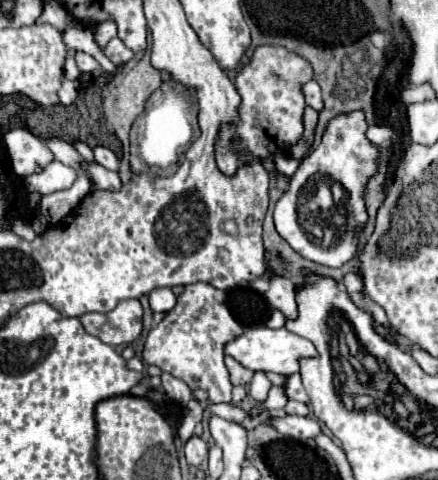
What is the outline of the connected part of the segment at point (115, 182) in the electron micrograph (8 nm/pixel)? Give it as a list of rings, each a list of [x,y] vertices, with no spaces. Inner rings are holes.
[[[88,163],[88,173],[94,179],[94,189],[106,189],[106,191],[118,191],[122,187],[122,181],[118,173],[112,173],[104,169],[98,163]]]

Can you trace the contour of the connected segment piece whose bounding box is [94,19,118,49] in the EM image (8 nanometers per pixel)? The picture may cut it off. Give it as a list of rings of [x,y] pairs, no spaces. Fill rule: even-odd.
[[[108,19],[108,21],[104,21],[104,23],[100,23],[100,27],[96,29],[96,33],[94,33],[94,39],[96,39],[96,43],[100,45],[100,49],[112,39],[112,37],[116,37],[118,35],[118,31],[116,31],[116,21],[114,19]]]

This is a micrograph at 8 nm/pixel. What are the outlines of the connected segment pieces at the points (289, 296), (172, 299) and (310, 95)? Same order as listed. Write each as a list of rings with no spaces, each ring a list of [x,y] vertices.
[[[272,277],[266,299],[286,319],[296,319],[296,291],[290,281],[286,281],[284,277]]]
[[[160,287],[150,293],[152,311],[170,311],[176,305],[176,295],[168,287]]]
[[[308,81],[304,85],[304,95],[306,95],[306,105],[316,109],[316,111],[322,111],[324,109],[324,101],[322,101],[322,91],[320,91],[320,85],[316,81]]]

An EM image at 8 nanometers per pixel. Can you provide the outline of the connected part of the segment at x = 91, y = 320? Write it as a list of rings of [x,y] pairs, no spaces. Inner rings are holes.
[[[138,299],[120,301],[110,313],[86,313],[80,317],[84,329],[108,345],[134,343],[142,333],[142,305]]]

